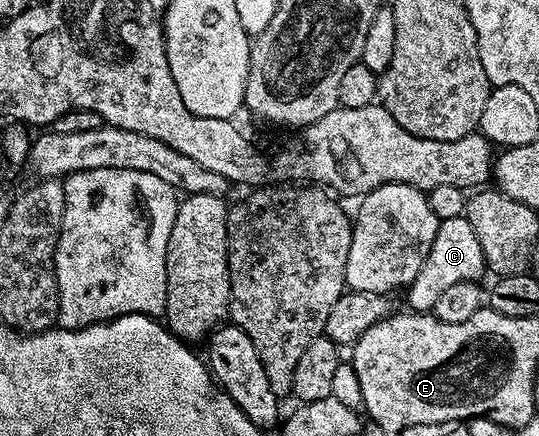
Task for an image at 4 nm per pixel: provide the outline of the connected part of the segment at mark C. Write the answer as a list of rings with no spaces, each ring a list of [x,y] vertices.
[[[465,215],[459,218],[447,218],[441,221],[435,242],[431,244],[431,250],[427,254],[419,274],[415,274],[412,284],[407,289],[408,307],[414,312],[432,313],[433,307],[452,288],[457,288],[460,284],[467,283],[468,280],[477,280],[481,275],[486,275],[486,272],[487,265],[483,246],[479,246],[479,237],[476,236],[475,230],[471,230],[471,222]]]

